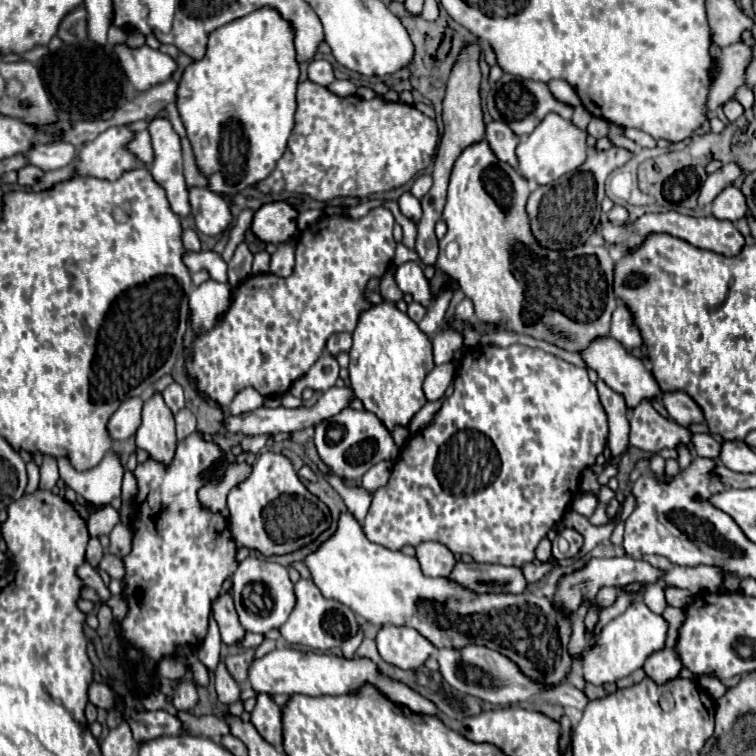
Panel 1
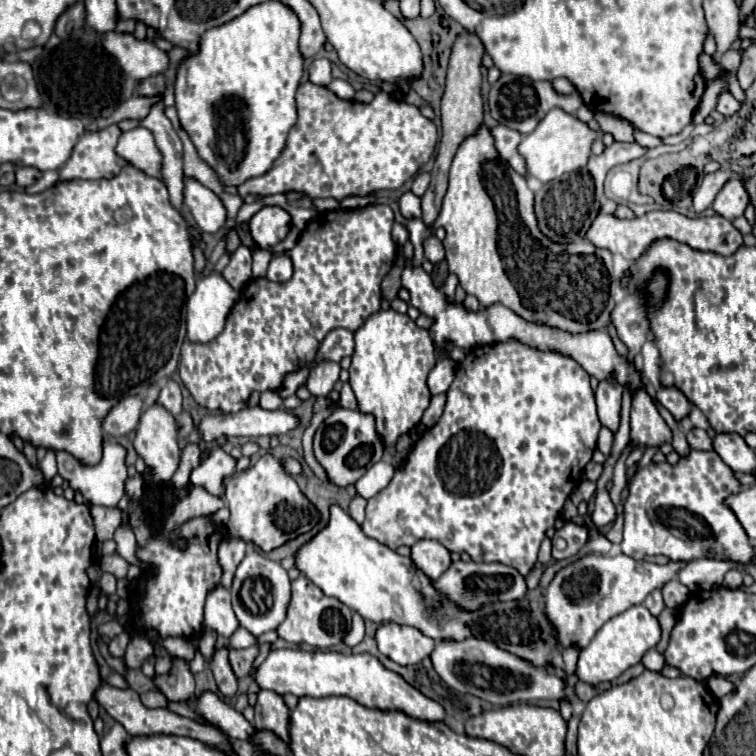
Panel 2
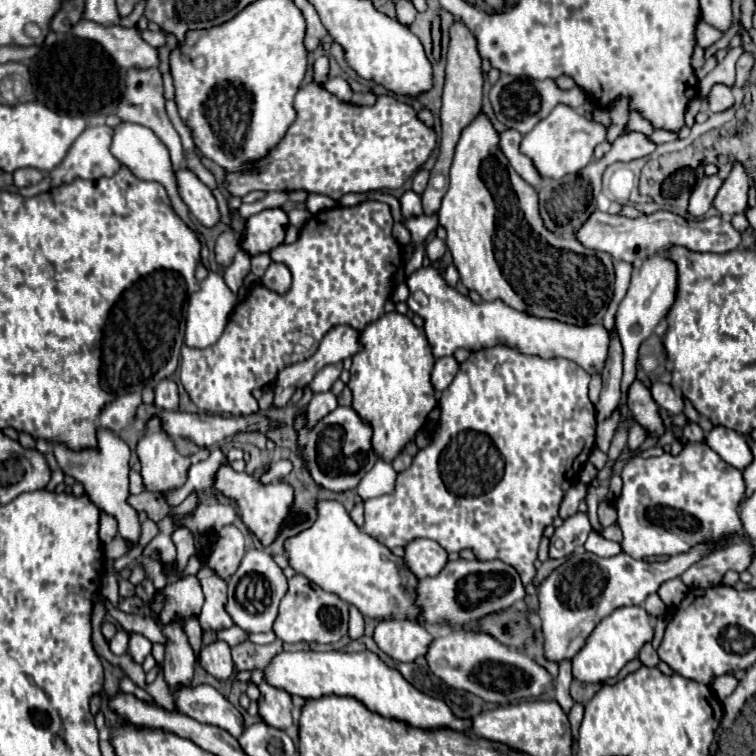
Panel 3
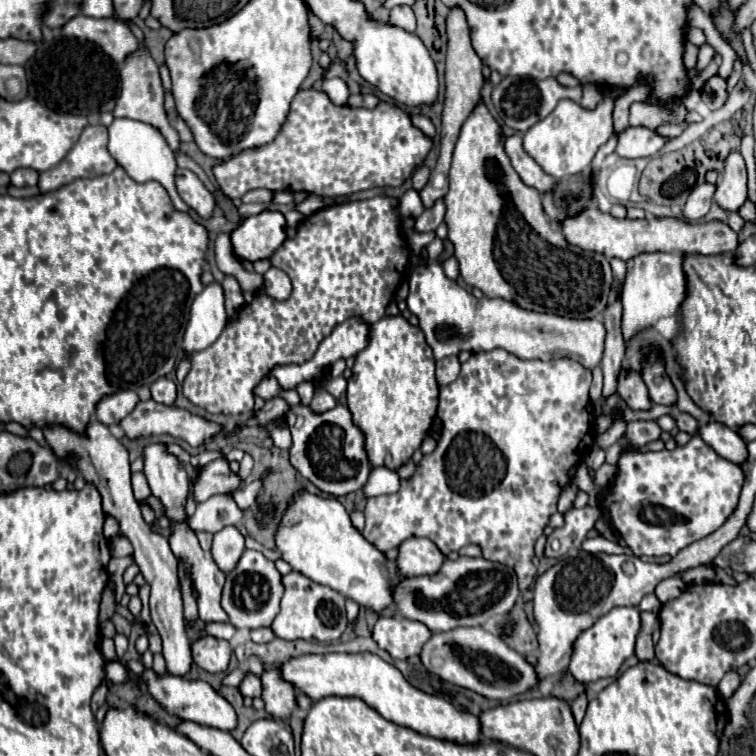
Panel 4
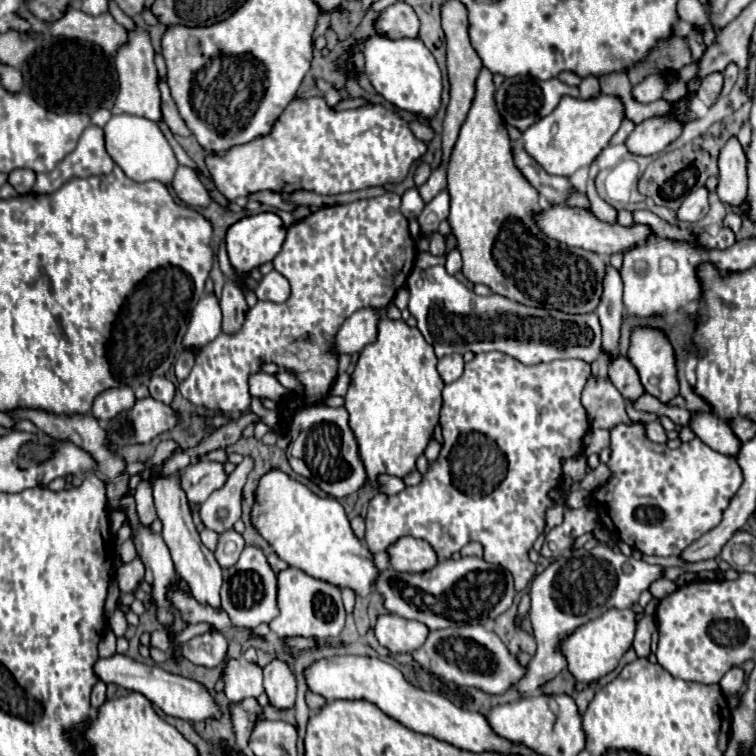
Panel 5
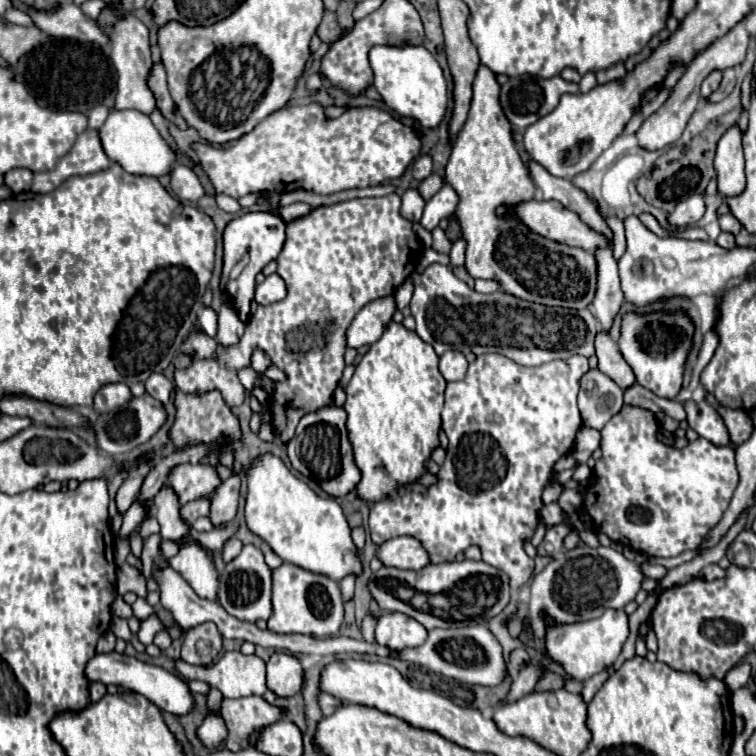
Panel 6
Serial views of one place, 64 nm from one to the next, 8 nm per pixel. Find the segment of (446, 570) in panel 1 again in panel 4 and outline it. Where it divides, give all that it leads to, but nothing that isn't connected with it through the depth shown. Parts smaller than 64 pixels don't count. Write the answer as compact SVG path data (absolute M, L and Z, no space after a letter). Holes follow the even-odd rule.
M408 538L400 544L398 568L404 576L436 574L444 560L446 556L428 538Z

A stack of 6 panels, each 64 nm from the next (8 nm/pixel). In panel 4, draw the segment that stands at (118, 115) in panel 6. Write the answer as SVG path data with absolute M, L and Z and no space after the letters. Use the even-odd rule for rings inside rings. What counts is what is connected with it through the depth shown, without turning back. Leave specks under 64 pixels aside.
M116 118L110 124L108 132L110 132L108 150L110 150L112 158L130 174L130 178L134 178L136 182L150 182L150 180L160 182L166 188L174 208L180 210L180 212L190 212L190 208L182 202L182 198L178 196L176 186L174 186L174 174L176 174L174 152L170 150L164 136L156 128L152 128L150 124L144 124L144 122L136 122L136 120Z

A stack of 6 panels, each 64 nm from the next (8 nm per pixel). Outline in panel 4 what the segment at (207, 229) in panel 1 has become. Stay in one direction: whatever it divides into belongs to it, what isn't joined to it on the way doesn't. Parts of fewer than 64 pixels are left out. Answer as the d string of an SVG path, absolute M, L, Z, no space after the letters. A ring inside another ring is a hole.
M184 168L176 170L176 188L180 198L200 216L200 218L212 218L212 212L216 208L214 196L208 192L208 188L202 184L202 180Z

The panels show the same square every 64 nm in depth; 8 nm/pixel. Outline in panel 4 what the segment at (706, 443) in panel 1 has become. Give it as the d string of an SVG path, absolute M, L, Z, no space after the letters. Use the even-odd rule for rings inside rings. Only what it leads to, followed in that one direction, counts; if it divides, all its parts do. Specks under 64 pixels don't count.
M674 412L672 414L674 416L674 420L676 420L676 424L678 424L678 430L682 430L682 432L686 432L686 434L690 434L690 436L696 436L698 434L698 422L690 416L690 414L684 414L684 412Z

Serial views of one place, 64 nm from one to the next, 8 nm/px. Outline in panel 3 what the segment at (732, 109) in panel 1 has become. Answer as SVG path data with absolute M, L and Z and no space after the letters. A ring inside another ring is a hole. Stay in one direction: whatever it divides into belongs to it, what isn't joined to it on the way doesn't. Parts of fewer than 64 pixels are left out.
M716 84L710 94L708 94L708 108L712 112L724 112L728 108L734 106L734 96L732 96L732 90L724 84Z

